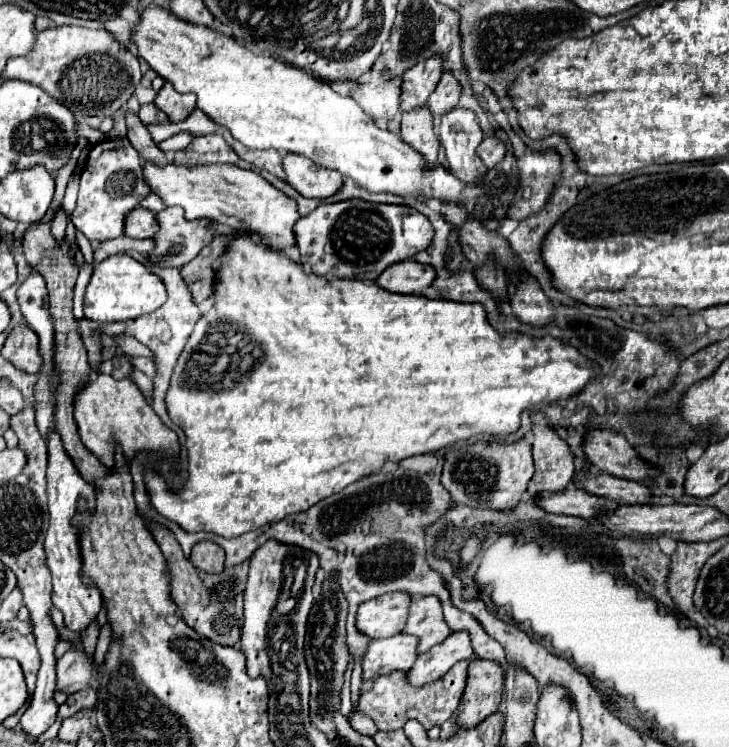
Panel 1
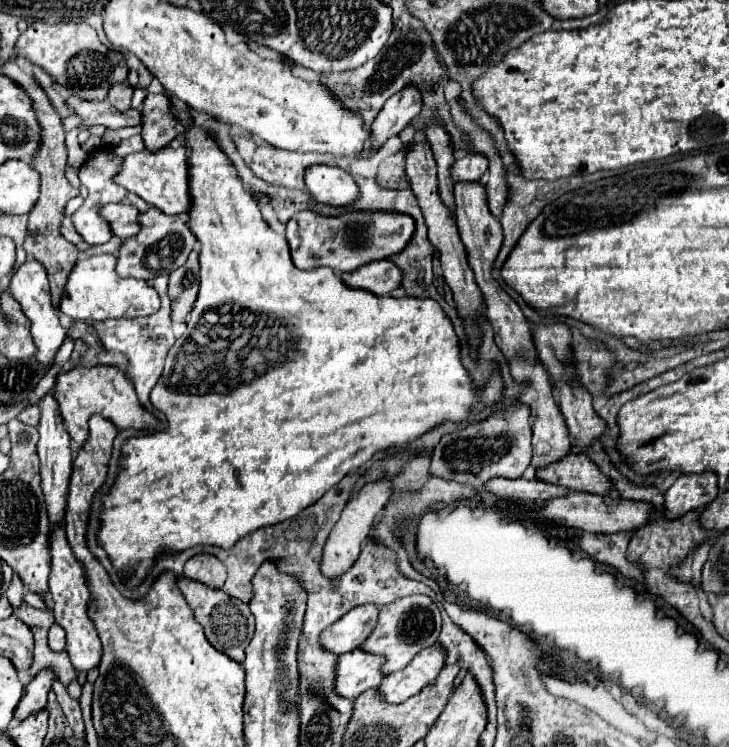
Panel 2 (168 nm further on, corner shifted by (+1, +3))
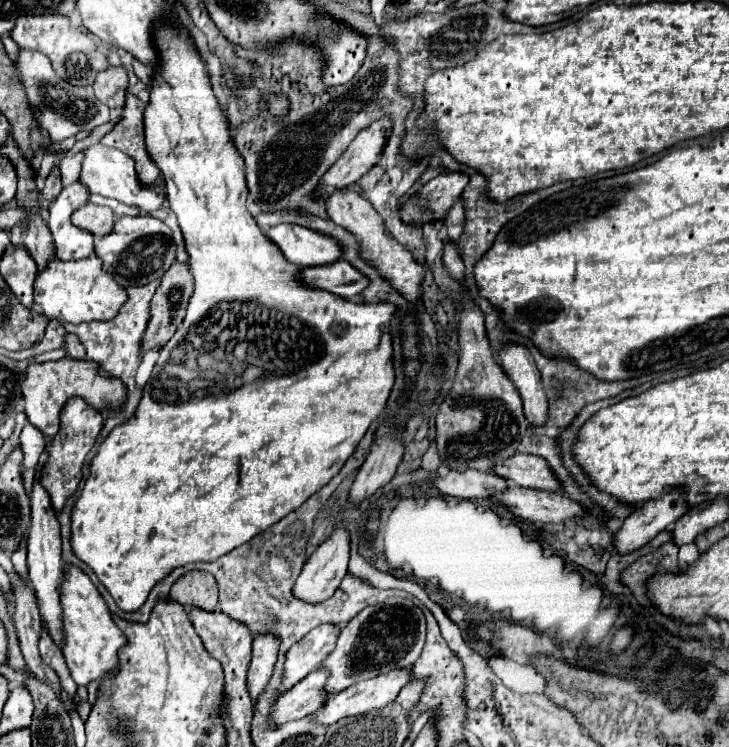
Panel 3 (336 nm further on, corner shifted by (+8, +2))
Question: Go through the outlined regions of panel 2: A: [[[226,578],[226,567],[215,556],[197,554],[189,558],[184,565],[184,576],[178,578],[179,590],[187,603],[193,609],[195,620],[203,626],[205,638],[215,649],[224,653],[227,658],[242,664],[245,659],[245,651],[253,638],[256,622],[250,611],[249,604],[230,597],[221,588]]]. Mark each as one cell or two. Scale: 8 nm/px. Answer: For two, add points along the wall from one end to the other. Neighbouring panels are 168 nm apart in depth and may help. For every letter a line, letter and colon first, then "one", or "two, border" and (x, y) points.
A: two, border (183, 577), (202, 583), (220, 590)

